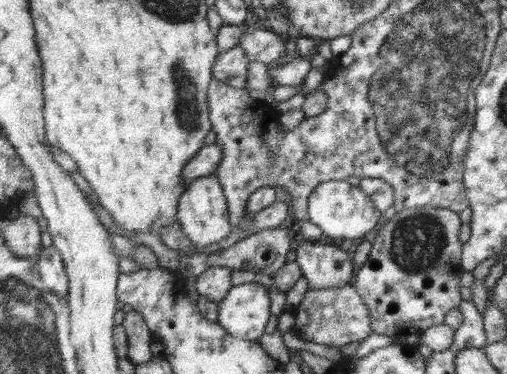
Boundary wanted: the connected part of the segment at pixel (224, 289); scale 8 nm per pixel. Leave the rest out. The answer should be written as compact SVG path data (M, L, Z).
M210 267L196 279L198 293L219 305L222 300L227 299L228 292L234 287L230 275L232 275L230 268Z

